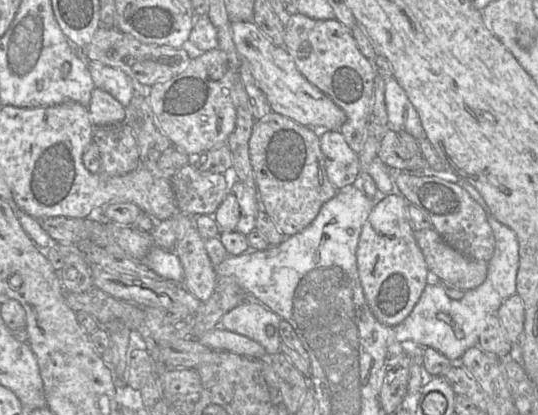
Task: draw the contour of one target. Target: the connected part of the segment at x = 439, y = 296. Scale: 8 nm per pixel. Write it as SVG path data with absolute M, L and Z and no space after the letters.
M459 179L459 186L465 189L468 194L478 202L485 210L488 221L495 236L495 251L488 262L488 270L485 281L474 289L464 291L464 296L460 300L454 300L447 296L444 290L437 285L438 278L432 274L428 275L428 283L425 286L418 302L406 317L406 319L393 327L395 338L401 344L415 344L420 347L431 347L447 357L452 363L459 363L464 352L478 345L481 332L488 326L488 318L496 315L501 304L510 296L516 293L516 279L519 267L519 243L515 232L508 226L499 222L489 210L486 202L477 189L464 179Z

